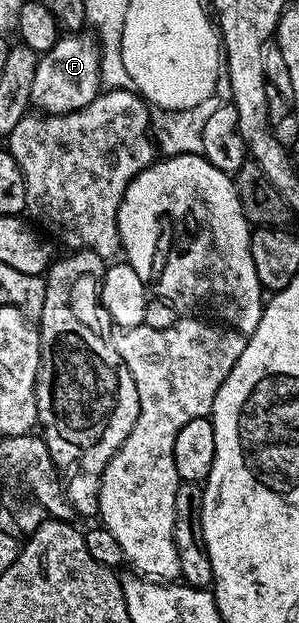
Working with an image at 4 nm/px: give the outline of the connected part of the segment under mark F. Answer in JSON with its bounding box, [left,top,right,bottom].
[30,33,101,115]

